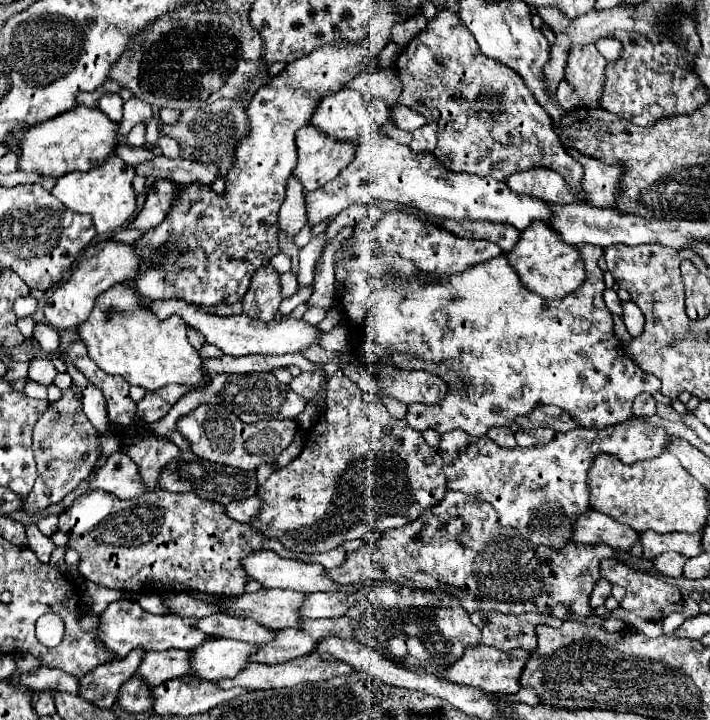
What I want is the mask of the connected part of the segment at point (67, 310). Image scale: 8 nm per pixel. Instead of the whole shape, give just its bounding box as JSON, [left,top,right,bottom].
[43,239,141,329]

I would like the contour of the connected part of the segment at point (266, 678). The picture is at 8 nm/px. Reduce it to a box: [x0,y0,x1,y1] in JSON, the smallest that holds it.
[215,653,353,689]

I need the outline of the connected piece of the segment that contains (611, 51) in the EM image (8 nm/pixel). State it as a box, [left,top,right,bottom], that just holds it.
[595,37,621,61]

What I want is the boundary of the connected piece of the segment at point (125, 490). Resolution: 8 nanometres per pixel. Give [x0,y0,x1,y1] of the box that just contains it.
[89,453,151,499]

